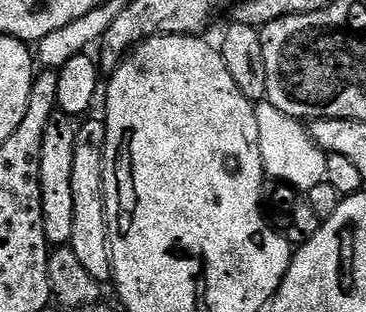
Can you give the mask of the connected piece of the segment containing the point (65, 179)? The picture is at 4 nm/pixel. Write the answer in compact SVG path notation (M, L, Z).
M56 110L45 125L45 145L41 147L41 205L45 217L45 237L52 248L70 244L73 237L73 163L79 128L76 120Z

